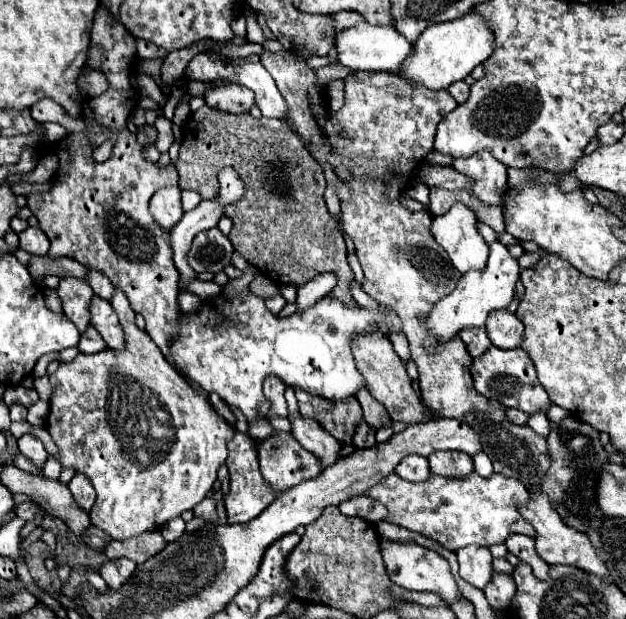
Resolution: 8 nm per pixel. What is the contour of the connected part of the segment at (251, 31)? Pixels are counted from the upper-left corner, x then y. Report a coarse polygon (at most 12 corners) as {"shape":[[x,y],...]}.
{"shape":[[256,20],[248,22],[250,42],[264,44],[266,36]]}

